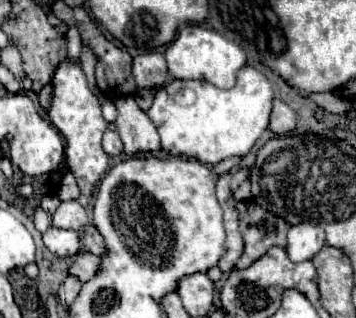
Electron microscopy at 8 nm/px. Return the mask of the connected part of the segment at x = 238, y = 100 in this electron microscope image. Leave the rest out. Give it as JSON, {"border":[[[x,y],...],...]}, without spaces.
{"border":[[[244,65],[236,75],[232,89],[218,89],[198,79],[174,79],[164,85],[148,111],[160,135],[160,147],[174,157],[198,159],[216,165],[228,157],[244,157],[268,127],[272,111],[272,85],[264,73]]]}

